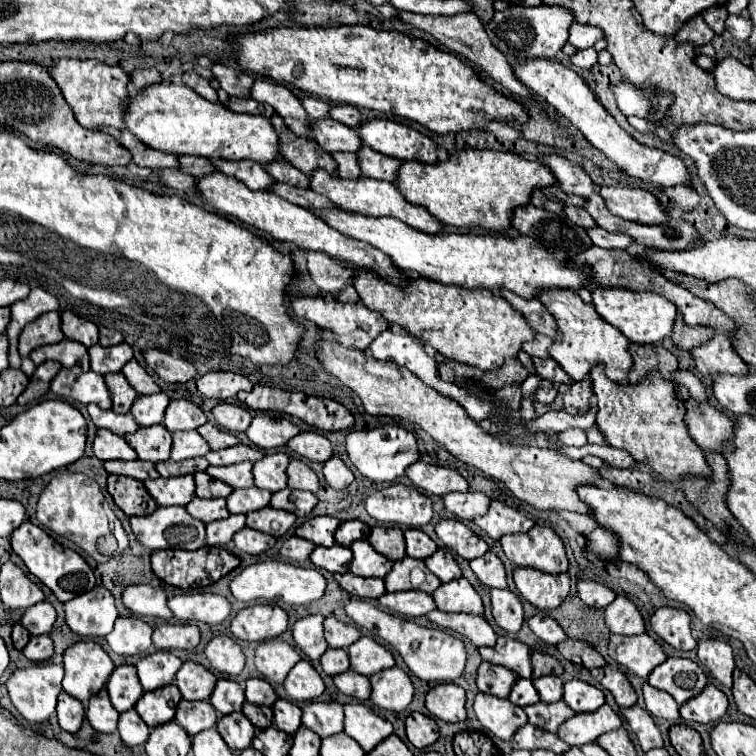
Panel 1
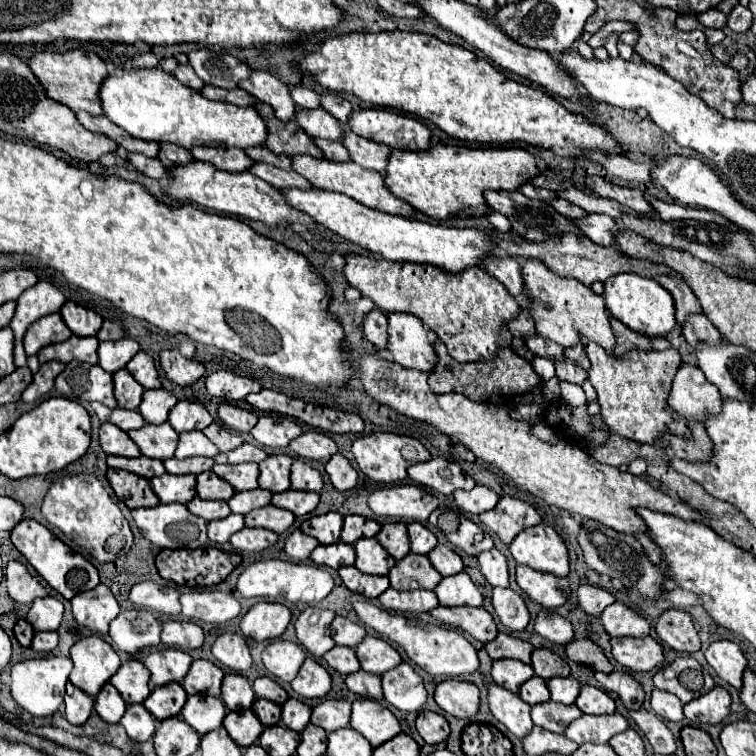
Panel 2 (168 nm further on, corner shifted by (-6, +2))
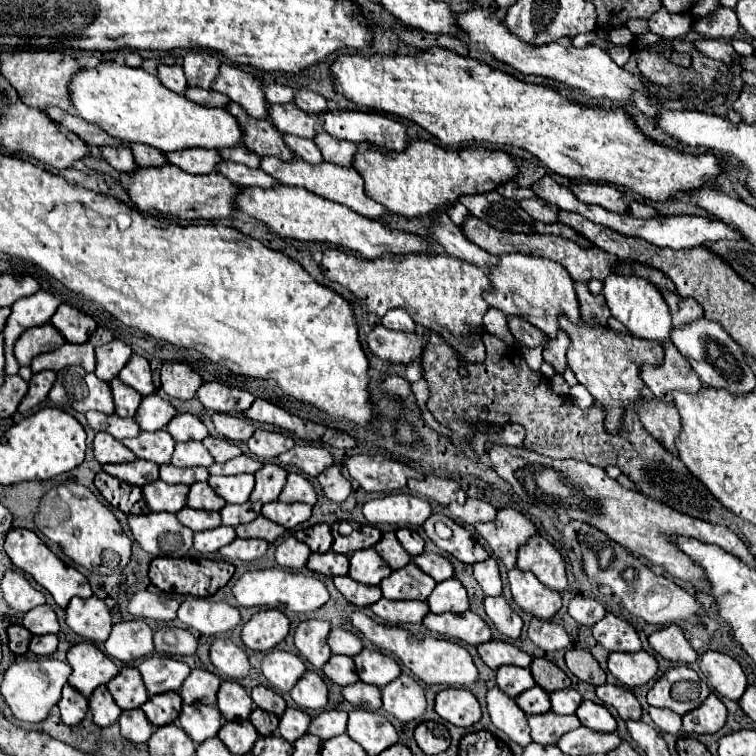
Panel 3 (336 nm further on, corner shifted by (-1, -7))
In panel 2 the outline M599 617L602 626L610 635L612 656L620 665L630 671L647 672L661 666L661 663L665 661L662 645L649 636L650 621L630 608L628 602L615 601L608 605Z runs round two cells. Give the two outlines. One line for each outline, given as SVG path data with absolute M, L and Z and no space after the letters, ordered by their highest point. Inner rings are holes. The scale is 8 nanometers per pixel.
M615 601L599 617L610 638L644 638L651 630L650 621L630 608L628 602Z
M651 636L611 638L611 653L620 665L634 672L647 672L665 661L662 645Z

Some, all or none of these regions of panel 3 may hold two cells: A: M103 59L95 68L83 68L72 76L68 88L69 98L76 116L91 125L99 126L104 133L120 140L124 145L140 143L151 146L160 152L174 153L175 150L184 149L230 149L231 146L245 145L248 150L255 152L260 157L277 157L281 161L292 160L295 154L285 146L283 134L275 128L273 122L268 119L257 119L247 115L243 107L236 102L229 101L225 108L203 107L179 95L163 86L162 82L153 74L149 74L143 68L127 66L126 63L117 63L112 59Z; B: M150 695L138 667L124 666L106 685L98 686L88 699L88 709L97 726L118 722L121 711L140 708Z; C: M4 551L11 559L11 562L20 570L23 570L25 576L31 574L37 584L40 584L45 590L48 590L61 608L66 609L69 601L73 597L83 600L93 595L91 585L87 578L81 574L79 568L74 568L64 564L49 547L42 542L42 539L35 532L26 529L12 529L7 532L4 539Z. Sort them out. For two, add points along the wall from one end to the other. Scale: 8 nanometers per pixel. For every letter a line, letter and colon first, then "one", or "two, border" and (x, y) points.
A: two, border (224, 109), (236, 120), (242, 132), (241, 143)
B: two, border (106, 685), (115, 703), (122, 710)
C: one

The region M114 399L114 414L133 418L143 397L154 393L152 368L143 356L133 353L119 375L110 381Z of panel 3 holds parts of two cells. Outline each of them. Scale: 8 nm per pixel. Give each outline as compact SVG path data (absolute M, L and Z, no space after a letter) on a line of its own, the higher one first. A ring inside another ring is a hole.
M137 353L132 354L130 361L121 369L118 377L126 386L137 390L141 396L145 397L156 391L153 385L150 363Z
M119 377L111 380L110 386L114 399L114 414L125 418L133 418L144 396L141 396L137 390L126 386L124 382L119 380Z

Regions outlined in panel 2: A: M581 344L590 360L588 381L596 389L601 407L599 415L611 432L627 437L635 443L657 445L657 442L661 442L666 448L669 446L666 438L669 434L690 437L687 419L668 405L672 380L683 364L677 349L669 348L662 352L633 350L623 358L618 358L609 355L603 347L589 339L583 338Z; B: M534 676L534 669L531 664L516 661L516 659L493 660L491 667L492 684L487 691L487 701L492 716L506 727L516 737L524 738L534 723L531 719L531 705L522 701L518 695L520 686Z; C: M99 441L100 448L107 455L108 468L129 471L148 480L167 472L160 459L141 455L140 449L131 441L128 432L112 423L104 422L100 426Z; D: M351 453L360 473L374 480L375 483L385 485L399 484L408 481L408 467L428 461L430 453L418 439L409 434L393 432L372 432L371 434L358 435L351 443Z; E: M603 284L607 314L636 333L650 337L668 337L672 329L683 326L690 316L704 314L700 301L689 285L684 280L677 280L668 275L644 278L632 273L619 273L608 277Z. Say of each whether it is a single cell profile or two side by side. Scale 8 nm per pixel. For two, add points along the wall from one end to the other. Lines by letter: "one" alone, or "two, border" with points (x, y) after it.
A: one
B: two, border (492, 682), (505, 688), (517, 694)
C: two, border (107, 456), (110, 454), (129, 457), (140, 456)
D: one
E: two, border (654, 279), (672, 297), (674, 318), (678, 327)

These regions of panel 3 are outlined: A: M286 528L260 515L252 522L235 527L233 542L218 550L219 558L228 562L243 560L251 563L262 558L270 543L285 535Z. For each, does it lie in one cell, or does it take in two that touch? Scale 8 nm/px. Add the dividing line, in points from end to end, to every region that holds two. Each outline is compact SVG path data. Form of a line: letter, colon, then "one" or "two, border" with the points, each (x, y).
A: two, border (235, 537), (260, 538), (269, 543)

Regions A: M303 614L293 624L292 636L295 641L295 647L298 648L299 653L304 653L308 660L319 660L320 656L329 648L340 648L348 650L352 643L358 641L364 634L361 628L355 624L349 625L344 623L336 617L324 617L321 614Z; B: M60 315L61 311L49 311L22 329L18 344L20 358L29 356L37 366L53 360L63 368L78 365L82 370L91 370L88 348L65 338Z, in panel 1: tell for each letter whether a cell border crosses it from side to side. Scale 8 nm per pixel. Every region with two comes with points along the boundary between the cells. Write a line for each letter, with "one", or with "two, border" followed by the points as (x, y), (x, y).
A: two, border (325, 617), (322, 621), (323, 637), (329, 647)
B: two, border (64, 338), (51, 344), (38, 346), (29, 356)

